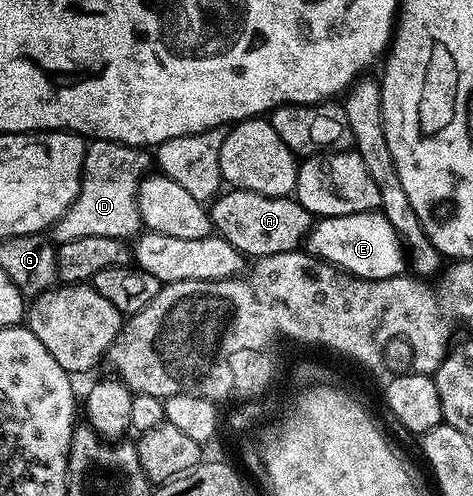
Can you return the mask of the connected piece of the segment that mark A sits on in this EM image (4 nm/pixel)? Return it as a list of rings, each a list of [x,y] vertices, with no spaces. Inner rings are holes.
[[[226,189],[209,204],[208,210],[213,230],[222,238],[227,239],[237,251],[242,252],[246,257],[250,257],[250,255],[252,255],[251,257],[261,257],[277,254],[280,251],[289,251],[299,244],[297,243],[298,234],[301,231],[302,234],[309,232],[312,226],[312,216],[304,209],[304,205],[300,205],[297,198],[285,195],[265,195],[255,191]]]

